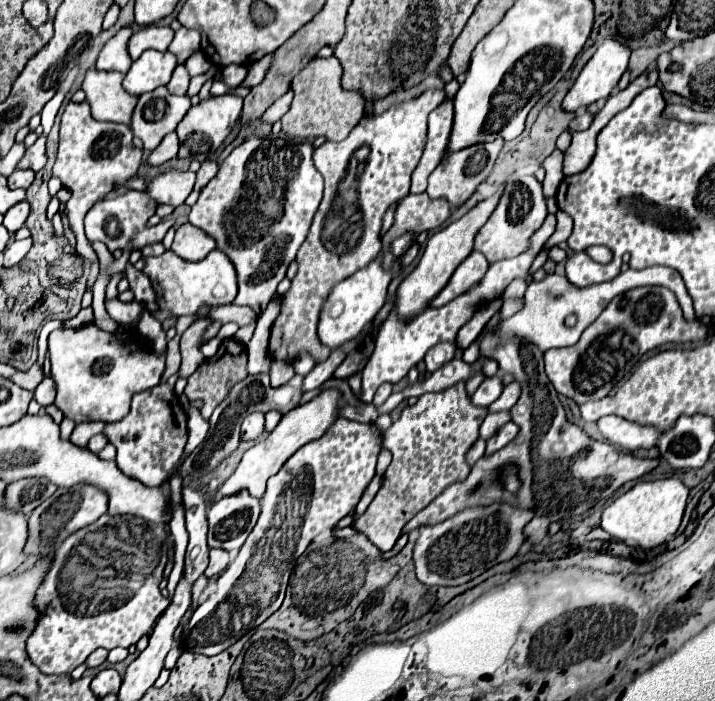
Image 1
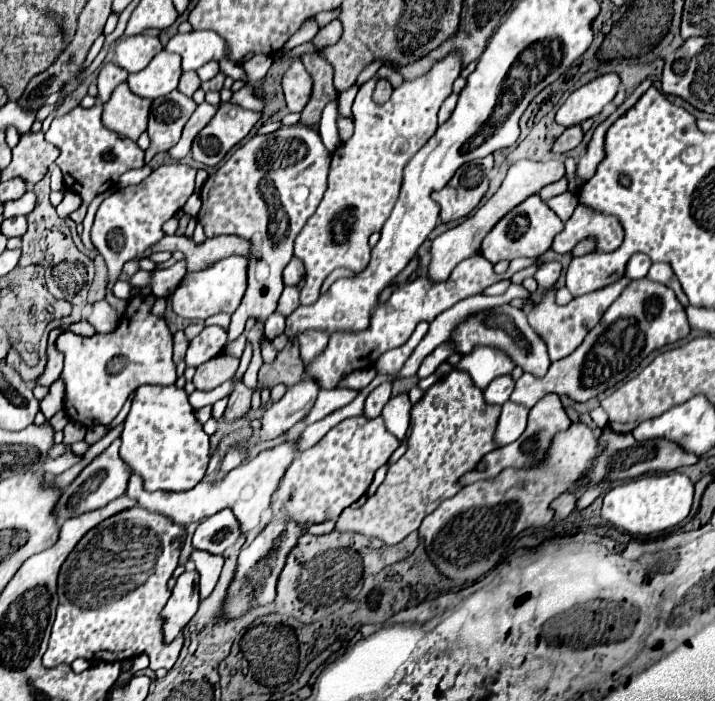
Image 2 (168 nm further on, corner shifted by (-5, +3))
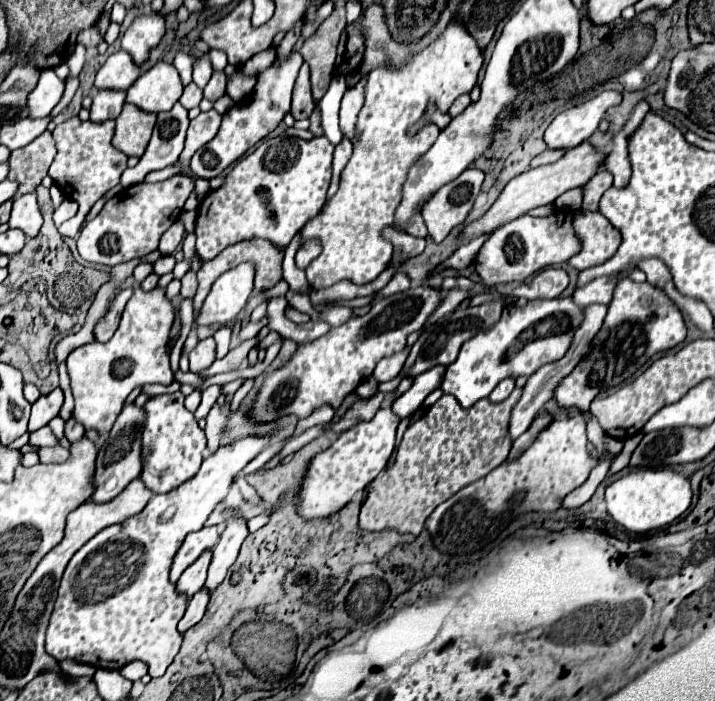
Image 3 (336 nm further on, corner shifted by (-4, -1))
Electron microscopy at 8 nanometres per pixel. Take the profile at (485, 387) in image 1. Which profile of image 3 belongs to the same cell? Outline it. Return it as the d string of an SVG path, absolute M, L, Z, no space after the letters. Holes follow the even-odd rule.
M503 379L503 381L491 391L489 401L493 401L493 403L501 403L501 401L505 401L505 399L511 395L513 389L515 389L515 379Z

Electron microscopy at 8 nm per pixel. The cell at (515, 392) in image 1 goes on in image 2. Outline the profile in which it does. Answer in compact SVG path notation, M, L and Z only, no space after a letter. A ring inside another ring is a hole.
M646 277L632 281L574 353L554 361L542 379L524 372L515 383L510 401L522 403L528 409L546 393L568 395L574 401L588 401L626 379L648 353L668 343L676 343L678 339L688 337L688 333L690 325L686 311L670 287L646 281Z

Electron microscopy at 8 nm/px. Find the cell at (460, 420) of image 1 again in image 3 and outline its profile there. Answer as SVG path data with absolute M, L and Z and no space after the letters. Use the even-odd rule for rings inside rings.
M517 387L503 403L481 399L471 409L463 409L455 397L443 395L421 419L405 429L393 465L367 485L359 527L367 531L395 529L419 535L425 519L439 503L453 497L465 485L485 477L507 459L513 445L509 439L509 417L519 397L521 389Z

